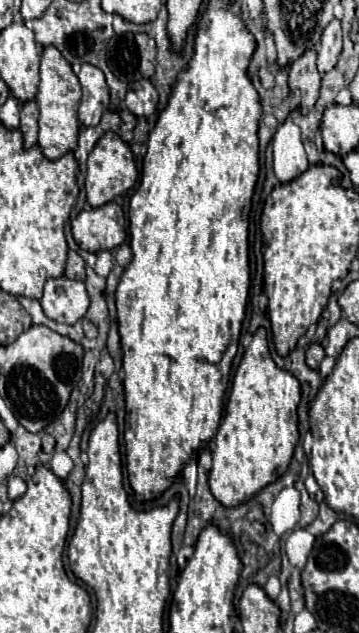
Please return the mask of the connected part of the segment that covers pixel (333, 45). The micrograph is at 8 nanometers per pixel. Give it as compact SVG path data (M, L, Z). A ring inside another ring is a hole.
M332 20L326 26L318 46L318 72L320 74L330 72L336 66L340 52L342 52L342 30L340 30L340 22Z

